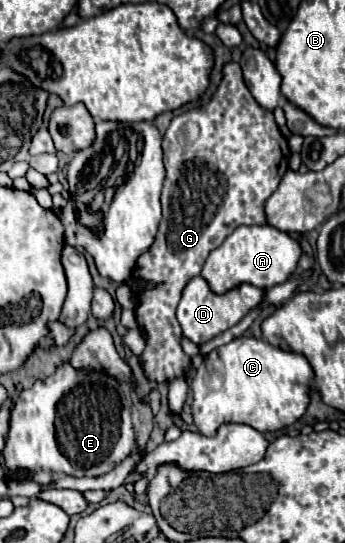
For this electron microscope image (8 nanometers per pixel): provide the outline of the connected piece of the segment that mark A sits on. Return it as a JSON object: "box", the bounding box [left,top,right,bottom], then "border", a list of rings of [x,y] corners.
{"box":[201,224,301,294],"border":[[[265,224],[265,226],[239,226],[229,234],[221,246],[209,252],[201,278],[207,280],[213,294],[225,294],[241,284],[253,284],[257,288],[273,288],[291,278],[297,260],[301,256],[301,246],[289,234]]]}

